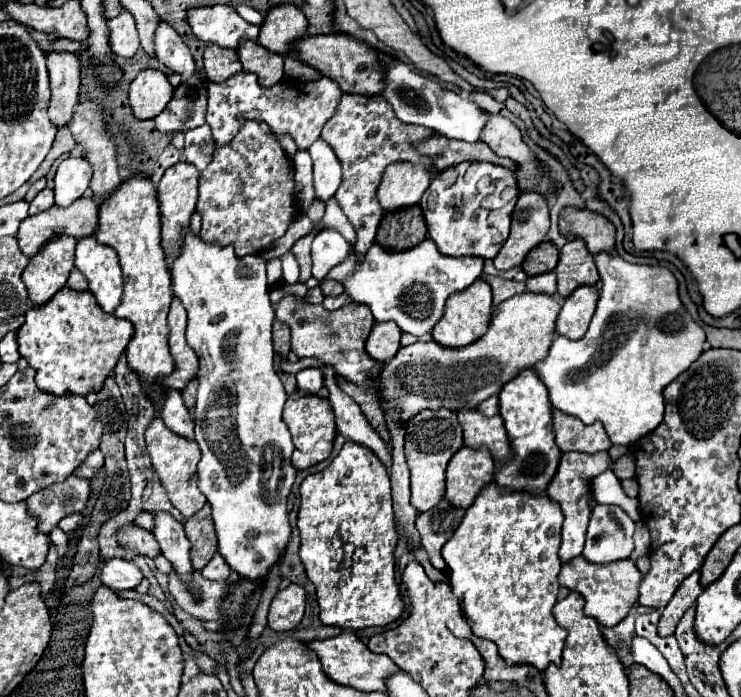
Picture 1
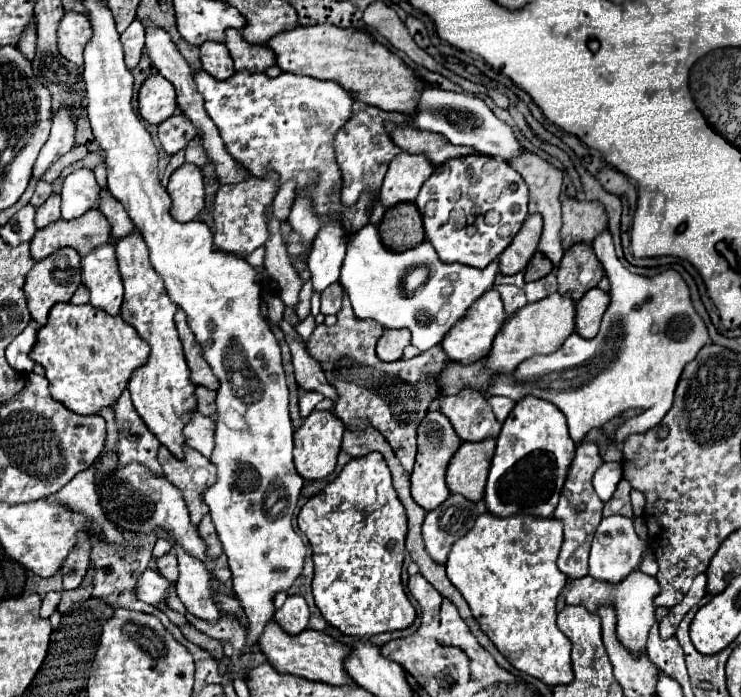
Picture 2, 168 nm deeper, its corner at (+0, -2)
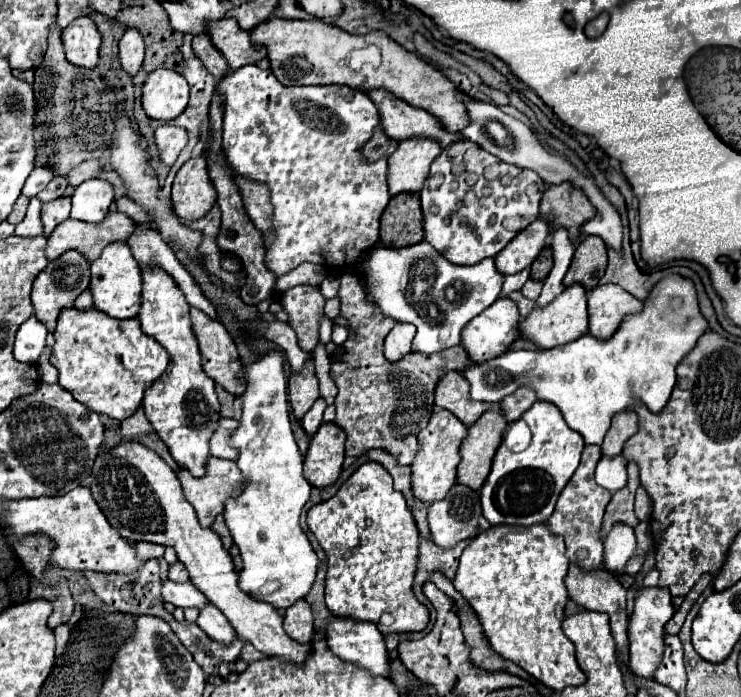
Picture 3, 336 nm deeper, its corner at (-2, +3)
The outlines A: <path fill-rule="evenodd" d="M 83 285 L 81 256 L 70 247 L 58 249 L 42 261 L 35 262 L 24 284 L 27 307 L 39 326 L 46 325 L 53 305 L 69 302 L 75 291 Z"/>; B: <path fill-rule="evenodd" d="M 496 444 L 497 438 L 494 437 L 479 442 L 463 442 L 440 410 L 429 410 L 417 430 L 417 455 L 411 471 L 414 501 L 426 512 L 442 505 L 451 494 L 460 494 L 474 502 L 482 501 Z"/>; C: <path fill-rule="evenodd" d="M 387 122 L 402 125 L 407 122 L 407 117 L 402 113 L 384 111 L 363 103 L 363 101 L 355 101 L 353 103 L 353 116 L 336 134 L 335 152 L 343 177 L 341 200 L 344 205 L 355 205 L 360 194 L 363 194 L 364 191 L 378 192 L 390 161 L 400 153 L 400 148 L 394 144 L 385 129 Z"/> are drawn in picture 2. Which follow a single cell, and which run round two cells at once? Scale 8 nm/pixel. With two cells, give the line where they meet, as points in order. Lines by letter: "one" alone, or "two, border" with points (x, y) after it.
A: one
B: two, border (462, 441), (447, 464), (444, 475), (445, 483), (451, 493)
C: one

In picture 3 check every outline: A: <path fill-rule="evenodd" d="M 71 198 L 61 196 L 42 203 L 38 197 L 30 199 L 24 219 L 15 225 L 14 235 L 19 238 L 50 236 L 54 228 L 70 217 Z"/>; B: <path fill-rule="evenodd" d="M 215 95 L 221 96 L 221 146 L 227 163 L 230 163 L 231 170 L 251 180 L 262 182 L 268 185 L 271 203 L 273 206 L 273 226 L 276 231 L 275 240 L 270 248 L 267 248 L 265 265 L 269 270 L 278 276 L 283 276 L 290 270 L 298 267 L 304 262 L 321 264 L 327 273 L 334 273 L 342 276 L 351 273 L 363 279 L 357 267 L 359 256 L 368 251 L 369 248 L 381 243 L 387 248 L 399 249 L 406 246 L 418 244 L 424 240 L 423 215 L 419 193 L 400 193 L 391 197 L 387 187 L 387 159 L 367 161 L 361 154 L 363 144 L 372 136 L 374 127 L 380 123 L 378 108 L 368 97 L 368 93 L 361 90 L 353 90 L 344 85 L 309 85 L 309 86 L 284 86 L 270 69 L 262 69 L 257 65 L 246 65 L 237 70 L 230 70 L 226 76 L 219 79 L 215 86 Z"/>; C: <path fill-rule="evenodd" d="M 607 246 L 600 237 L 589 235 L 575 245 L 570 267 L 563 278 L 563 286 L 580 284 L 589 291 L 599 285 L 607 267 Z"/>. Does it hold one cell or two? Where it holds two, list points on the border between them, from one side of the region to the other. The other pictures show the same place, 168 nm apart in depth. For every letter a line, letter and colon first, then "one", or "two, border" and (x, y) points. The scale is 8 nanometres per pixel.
A: two, border (43, 203), (40, 207), (40, 218), (44, 235)
B: two, border (391, 197), (379, 218), (379, 242)
C: one

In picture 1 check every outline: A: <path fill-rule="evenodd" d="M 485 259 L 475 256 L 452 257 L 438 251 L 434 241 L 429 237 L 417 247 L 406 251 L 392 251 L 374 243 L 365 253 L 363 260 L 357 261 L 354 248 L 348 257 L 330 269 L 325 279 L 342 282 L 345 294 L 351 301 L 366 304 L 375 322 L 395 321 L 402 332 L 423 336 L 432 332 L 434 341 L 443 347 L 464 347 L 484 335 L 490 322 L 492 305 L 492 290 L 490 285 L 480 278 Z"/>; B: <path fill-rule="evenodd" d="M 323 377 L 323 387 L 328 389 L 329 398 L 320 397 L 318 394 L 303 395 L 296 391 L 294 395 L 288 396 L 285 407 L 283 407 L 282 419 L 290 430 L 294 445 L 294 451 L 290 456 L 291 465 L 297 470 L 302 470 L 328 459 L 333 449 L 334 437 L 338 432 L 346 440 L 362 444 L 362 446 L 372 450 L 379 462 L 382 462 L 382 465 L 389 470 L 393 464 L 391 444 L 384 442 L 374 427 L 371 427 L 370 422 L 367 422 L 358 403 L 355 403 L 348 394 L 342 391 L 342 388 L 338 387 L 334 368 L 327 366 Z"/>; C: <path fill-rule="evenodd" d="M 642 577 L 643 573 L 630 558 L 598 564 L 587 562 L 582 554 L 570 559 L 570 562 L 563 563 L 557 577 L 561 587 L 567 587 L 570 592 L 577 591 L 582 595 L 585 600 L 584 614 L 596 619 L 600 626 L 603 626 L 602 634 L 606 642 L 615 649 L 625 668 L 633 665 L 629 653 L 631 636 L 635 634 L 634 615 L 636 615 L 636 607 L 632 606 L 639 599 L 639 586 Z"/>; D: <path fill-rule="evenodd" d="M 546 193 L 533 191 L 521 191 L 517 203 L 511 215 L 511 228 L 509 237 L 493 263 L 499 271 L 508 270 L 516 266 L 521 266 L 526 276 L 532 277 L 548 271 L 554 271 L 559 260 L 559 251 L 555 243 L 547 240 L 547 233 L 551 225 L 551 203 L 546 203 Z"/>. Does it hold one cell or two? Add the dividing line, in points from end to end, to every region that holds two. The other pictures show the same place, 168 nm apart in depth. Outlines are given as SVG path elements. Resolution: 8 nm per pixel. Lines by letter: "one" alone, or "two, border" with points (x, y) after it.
A: two, border (479, 278), (464, 289), (453, 293), (445, 301), (442, 316), (433, 325), (431, 331)
B: two, border (329, 398), (328, 401), (337, 431)
C: two, border (631, 606), (619, 621), (611, 626), (603, 627)
D: two, border (546, 240), (544, 239), (536, 244), (525, 255), (521, 265)

